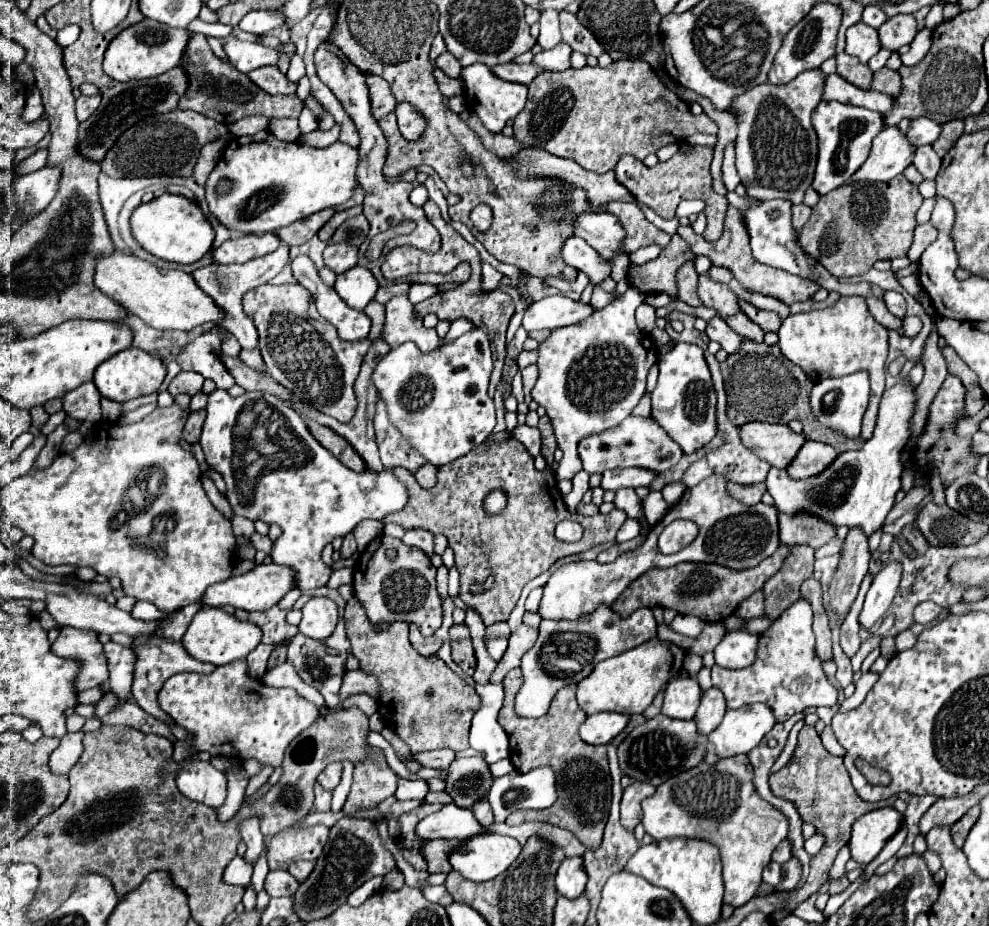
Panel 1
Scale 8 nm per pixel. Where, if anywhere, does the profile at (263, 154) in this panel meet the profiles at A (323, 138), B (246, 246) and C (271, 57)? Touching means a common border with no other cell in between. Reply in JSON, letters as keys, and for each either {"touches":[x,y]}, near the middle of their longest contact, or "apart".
{"A":{"touches":[316,146]},"B":{"touches":[256,234]},"C":"apart"}

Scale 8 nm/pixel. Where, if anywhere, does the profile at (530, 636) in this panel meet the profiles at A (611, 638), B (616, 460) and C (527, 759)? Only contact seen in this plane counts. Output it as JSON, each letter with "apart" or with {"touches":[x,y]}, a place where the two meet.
{"A":{"touches":[531,647]},"B":"apart","C":{"touches":[508,672]}}

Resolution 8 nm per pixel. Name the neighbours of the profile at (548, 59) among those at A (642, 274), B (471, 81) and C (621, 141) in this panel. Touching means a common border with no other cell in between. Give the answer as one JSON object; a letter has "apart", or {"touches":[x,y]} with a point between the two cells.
{"A":"apart","B":"apart","C":{"touches":[557,71]}}

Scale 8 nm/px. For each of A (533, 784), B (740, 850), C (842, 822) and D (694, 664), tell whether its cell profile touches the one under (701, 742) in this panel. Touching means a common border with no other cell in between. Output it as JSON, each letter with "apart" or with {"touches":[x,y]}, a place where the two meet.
{"A":"apart","B":{"touches":[679,772]},"C":"apart","D":"apart"}

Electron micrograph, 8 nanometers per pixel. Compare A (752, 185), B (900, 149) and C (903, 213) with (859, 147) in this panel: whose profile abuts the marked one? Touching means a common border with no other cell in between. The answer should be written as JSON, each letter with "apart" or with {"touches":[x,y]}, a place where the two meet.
{"A":{"touches":[817,141]},"B":{"touches":[868,154]},"C":{"touches":[828,192]}}

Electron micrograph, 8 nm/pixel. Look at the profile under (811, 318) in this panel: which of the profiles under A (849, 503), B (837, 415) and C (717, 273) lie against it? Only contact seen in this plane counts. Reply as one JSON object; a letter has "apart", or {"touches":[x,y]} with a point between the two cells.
{"A":{"touches":[876,416]},"B":{"touches":[868,396]},"C":"apart"}

